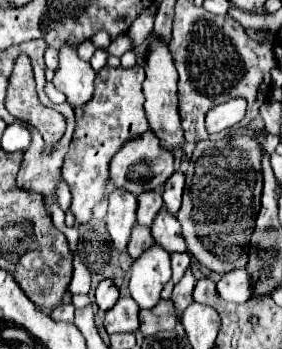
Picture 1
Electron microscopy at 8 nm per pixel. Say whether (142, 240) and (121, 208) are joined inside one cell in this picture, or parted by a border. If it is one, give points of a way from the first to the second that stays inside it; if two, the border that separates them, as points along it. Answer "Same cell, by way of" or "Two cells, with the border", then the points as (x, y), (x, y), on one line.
Two cells, with the border (126, 252), (126, 248), (133, 227), (136, 224)

